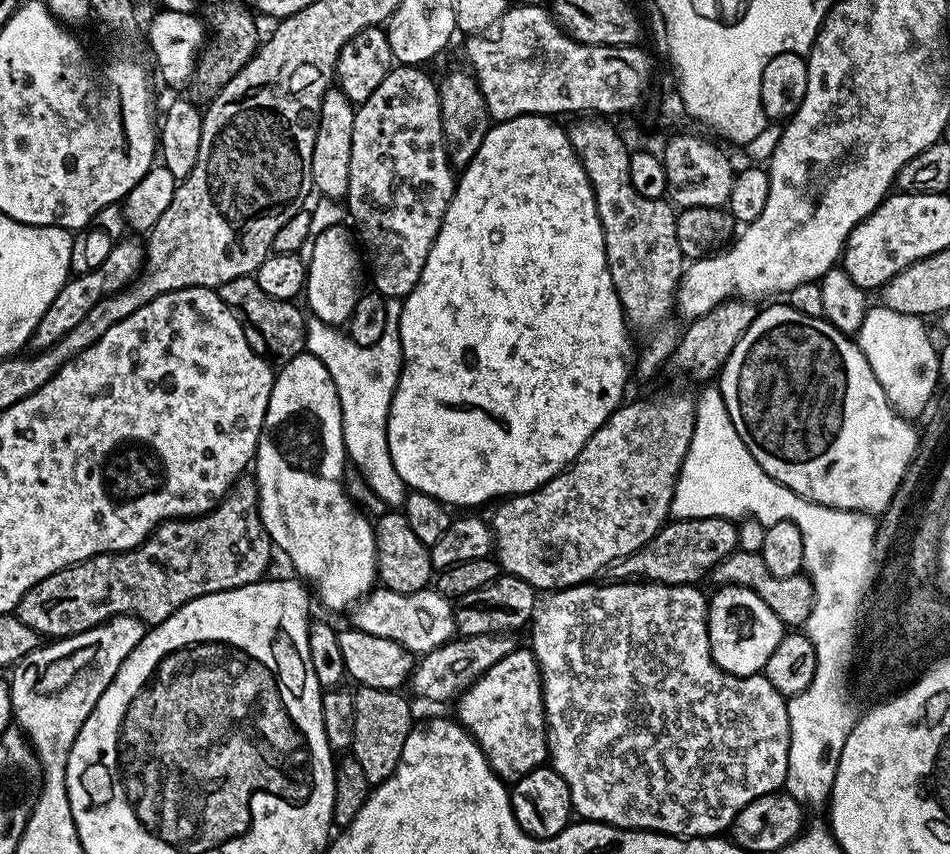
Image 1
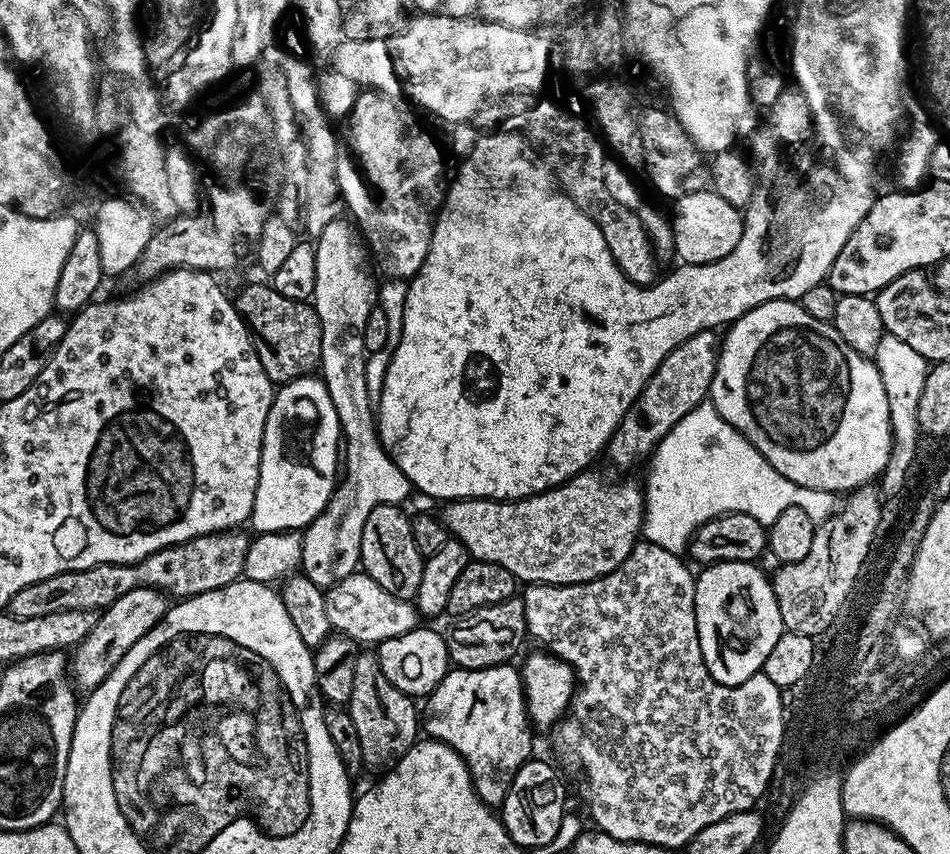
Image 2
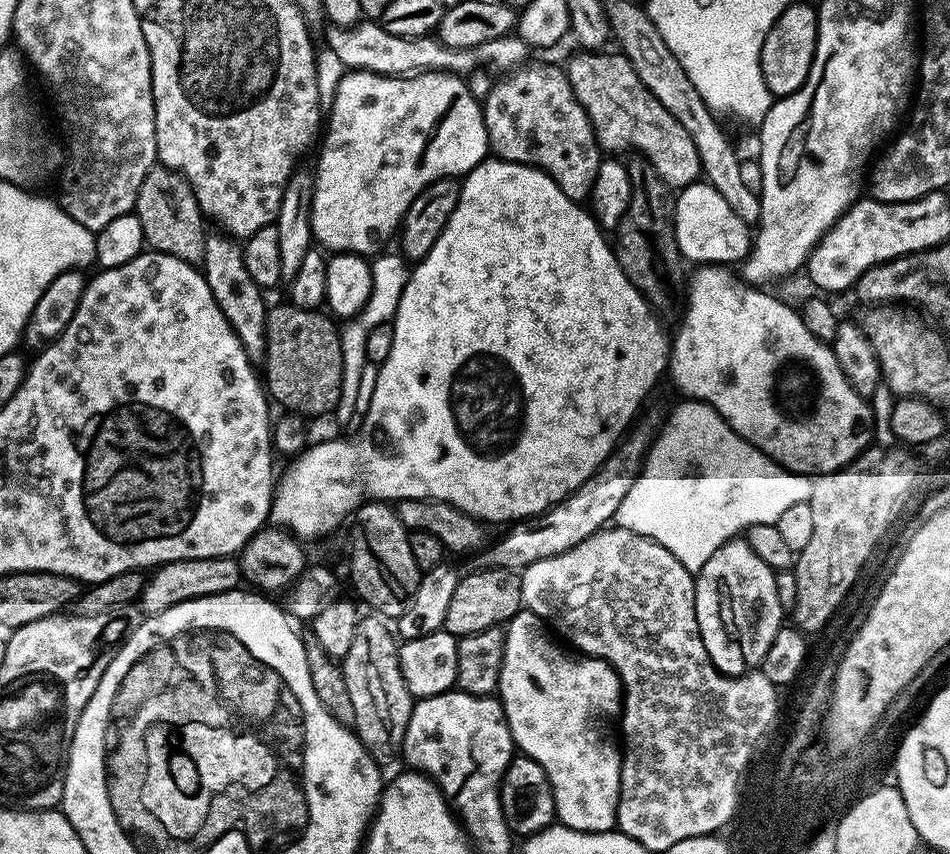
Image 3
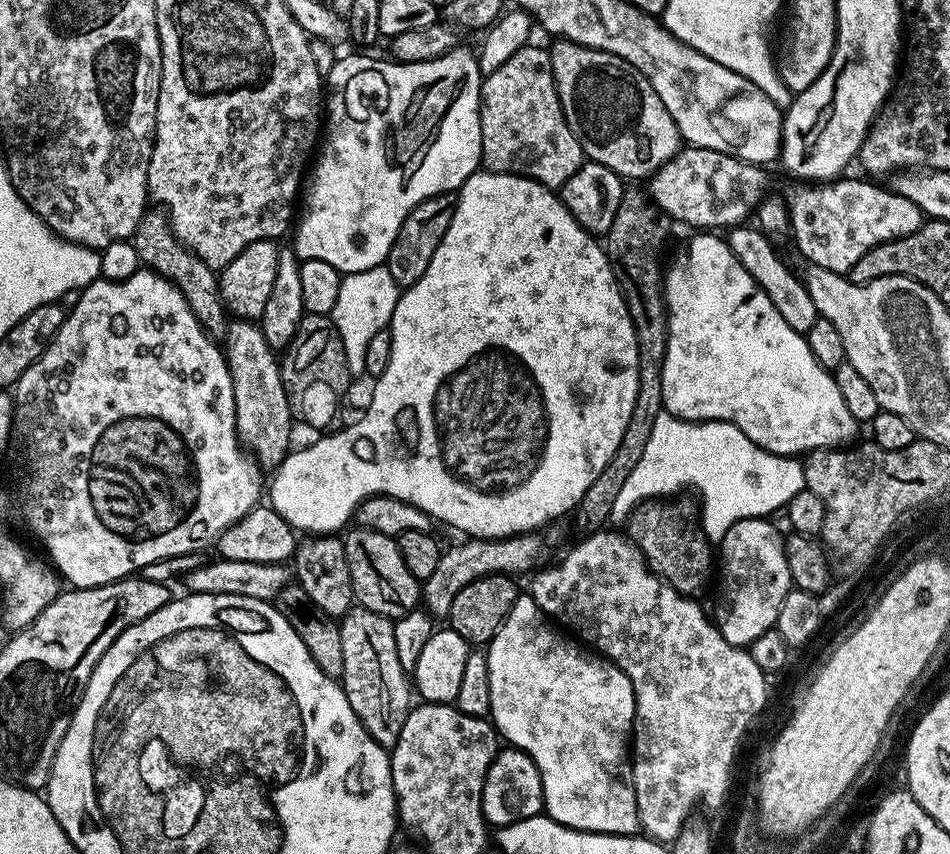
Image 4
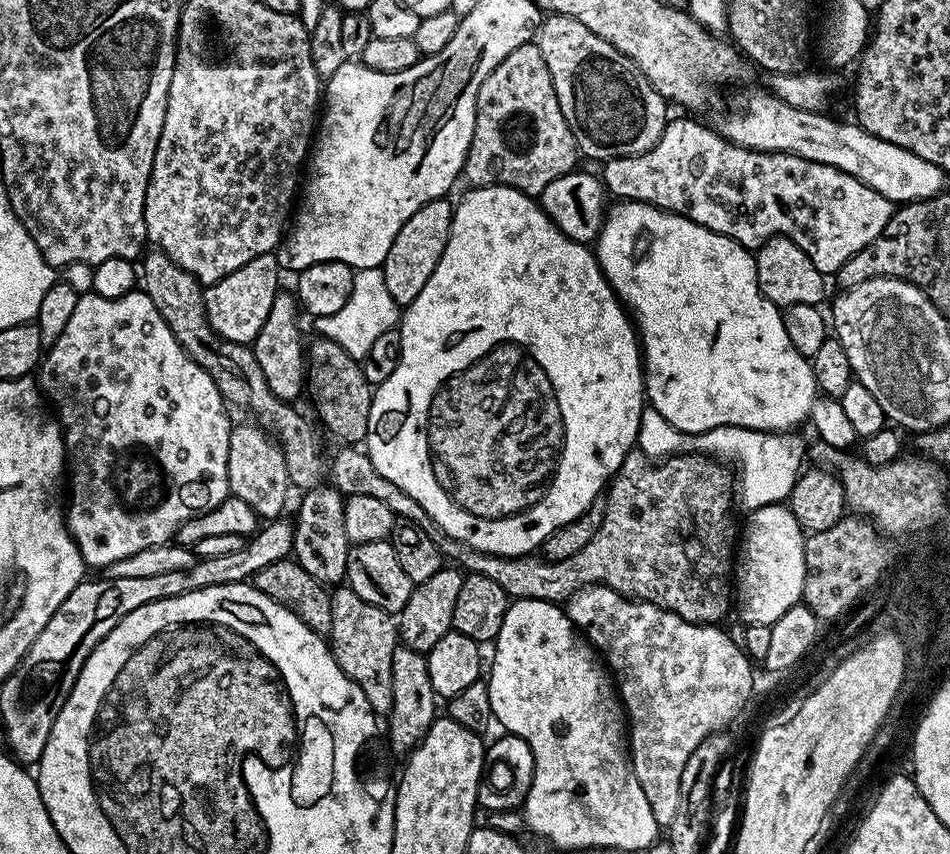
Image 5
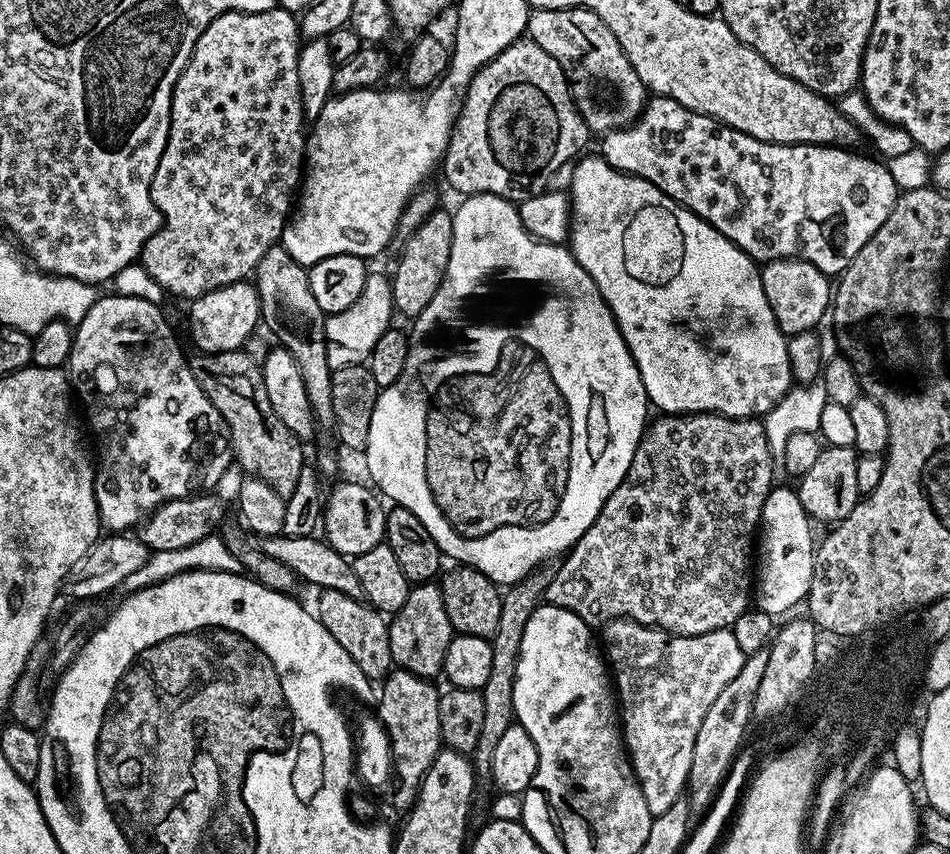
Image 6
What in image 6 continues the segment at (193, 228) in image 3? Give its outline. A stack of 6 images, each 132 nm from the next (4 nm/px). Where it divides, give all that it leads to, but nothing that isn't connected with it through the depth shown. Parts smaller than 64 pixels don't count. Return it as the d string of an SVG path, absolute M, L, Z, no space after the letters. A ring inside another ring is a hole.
M247 351L202 352L191 357L192 373L202 386L202 390L214 402L218 414L228 424L228 435L232 445L232 454L237 465L245 468L245 473L269 484L282 497L294 494L294 485L298 483L298 474L306 466L304 460L305 445L290 430L286 430L282 418L274 414L270 398L266 398L266 382L258 360L247 356Z

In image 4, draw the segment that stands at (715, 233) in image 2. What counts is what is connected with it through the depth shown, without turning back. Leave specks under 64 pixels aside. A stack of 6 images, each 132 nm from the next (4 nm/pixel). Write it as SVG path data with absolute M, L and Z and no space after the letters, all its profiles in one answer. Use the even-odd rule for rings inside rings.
M749 225L737 226L729 231L727 242L731 246L732 253L741 262L744 269L758 282L770 302L774 303L778 314L789 323L790 328L795 332L807 335L807 332L814 326L814 322L820 318L817 307L809 291L806 290L803 281L784 264L778 256L773 241L760 229Z

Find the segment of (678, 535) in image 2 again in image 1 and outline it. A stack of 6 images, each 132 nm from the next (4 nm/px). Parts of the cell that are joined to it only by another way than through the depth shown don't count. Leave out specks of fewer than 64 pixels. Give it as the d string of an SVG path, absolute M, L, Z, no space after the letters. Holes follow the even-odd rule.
M708 387L712 388L706 389L705 392L701 394L700 400L698 396L698 399L695 401L696 425L694 426L692 441L690 442L690 446L688 447L688 457L684 459L684 461L682 462L682 466L680 467L680 478L676 482L677 493L672 497L672 507L670 509L671 515L678 520L694 520L697 516L724 516L725 514L727 514L729 517L736 518L736 515L738 515L739 512L743 510L743 508L749 508L749 510L752 511L749 513L751 513L754 519L757 520L758 523L765 526L773 524L774 522L778 522L779 520L789 520L791 524L796 524L796 512L798 512L798 508L808 508L812 505L812 501L805 500L803 496L800 496L796 492L791 492L791 490L786 486L782 486L776 480L772 480L770 478L770 474L766 474L766 470L762 470L762 466L758 466L758 462L750 454L750 450L741 442L740 437L733 433L732 424L726 418L728 411L726 410L726 406L724 405L724 399L722 398L719 387Z

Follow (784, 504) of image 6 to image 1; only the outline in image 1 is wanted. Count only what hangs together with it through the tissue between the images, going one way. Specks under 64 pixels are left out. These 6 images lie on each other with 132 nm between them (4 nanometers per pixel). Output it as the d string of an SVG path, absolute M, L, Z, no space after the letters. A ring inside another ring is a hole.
M721 585L708 607L708 637L715 664L735 676L754 676L761 673L774 649L786 635L783 617L768 604L768 600L754 594L748 587Z

